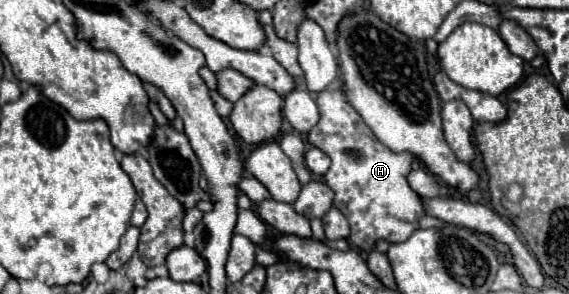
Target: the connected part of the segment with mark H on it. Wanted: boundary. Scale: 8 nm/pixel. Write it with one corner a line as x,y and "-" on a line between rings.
323,90
317,96
317,106
321,120
309,132
309,142
331,158
325,182
335,192
335,208
341,210
351,224
349,244
369,252
379,240
387,240
389,244
405,242
425,216
425,210
421,210
421,196
413,194
407,182
415,156
411,152
393,152
381,144
343,92

